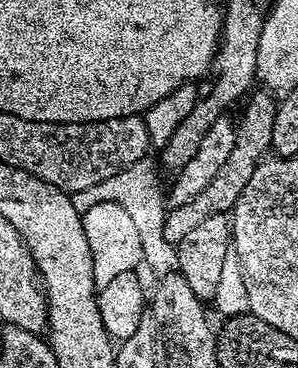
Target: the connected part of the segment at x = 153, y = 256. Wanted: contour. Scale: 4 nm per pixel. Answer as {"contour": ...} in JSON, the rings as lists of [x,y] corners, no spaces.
{"contour":[[[151,158],[138,160],[133,162],[133,166],[113,174],[113,178],[105,178],[105,182],[97,182],[97,186],[89,186],[89,190],[70,193],[70,198],[73,202],[73,210],[81,214],[87,212],[89,206],[97,206],[97,202],[117,202],[117,206],[122,206],[134,223],[138,236],[141,237],[142,263],[148,264],[155,271],[156,277],[161,277],[167,275],[169,265],[163,261],[165,241],[161,231],[161,217],[165,212],[165,184],[159,181],[160,169],[157,164],[156,168]]]}

